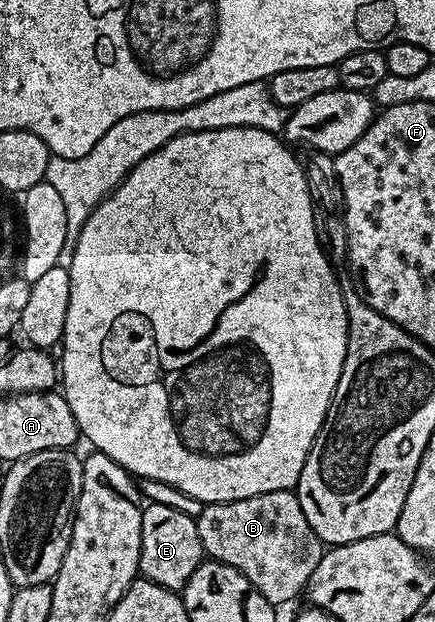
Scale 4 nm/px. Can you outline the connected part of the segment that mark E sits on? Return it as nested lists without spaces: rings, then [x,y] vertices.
[[[151,502],[143,506],[142,515],[138,562],[141,578],[152,581],[169,591],[182,592],[188,585],[188,577],[192,577],[192,573],[196,573],[198,566],[204,562],[197,518],[188,513],[180,513],[180,509]]]

